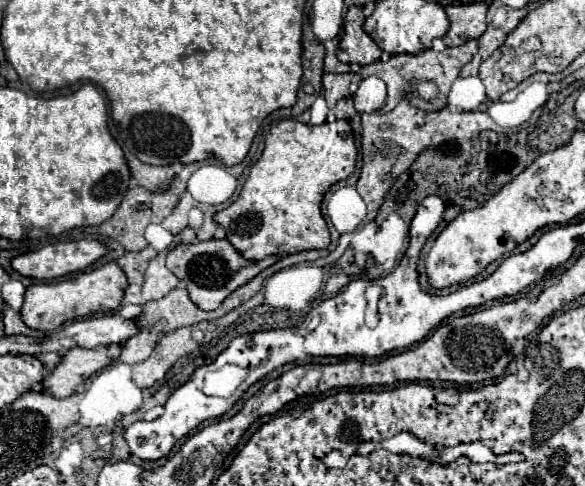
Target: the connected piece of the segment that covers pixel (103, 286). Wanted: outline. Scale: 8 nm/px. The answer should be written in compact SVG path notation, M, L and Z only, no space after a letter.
M110 261L90 273L82 273L72 279L64 279L58 283L34 283L26 289L24 295L24 305L20 309L20 317L24 325L40 331L52 331L60 327L62 323L76 319L76 317L86 317L96 311L114 311L122 303L124 291L128 287L128 279L124 271L118 267L118 263Z

